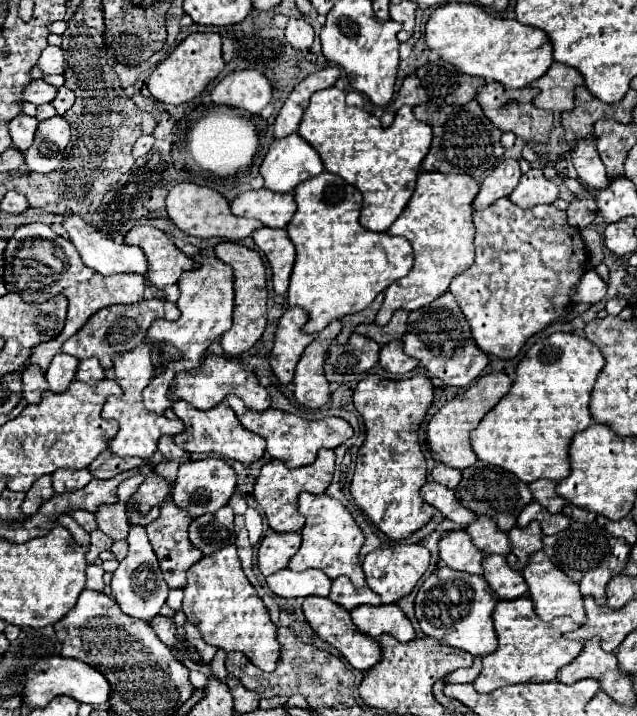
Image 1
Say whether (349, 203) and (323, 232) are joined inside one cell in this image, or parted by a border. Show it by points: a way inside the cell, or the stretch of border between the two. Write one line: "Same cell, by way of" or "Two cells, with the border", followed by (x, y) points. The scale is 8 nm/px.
Same cell, by way of (324, 222), (324, 232)

